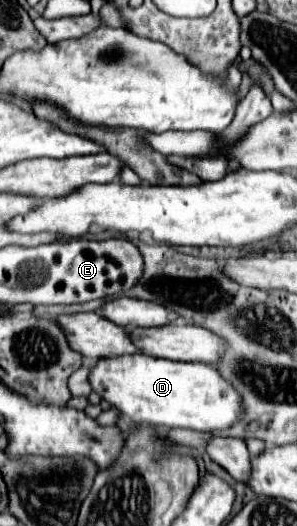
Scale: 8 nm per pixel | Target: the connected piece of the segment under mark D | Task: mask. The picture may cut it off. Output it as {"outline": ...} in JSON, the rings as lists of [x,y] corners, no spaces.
{"outline":[[[147,354],[139,356],[113,356],[111,360],[99,360],[91,370],[91,386],[95,392],[101,394],[111,406],[115,406],[121,414],[129,416],[137,424],[151,424],[163,428],[189,428],[197,432],[211,432],[211,430],[227,430],[237,420],[241,420],[245,412],[245,404],[241,394],[227,382],[213,366],[199,364],[199,362],[173,362],[163,358],[153,358]]]}

